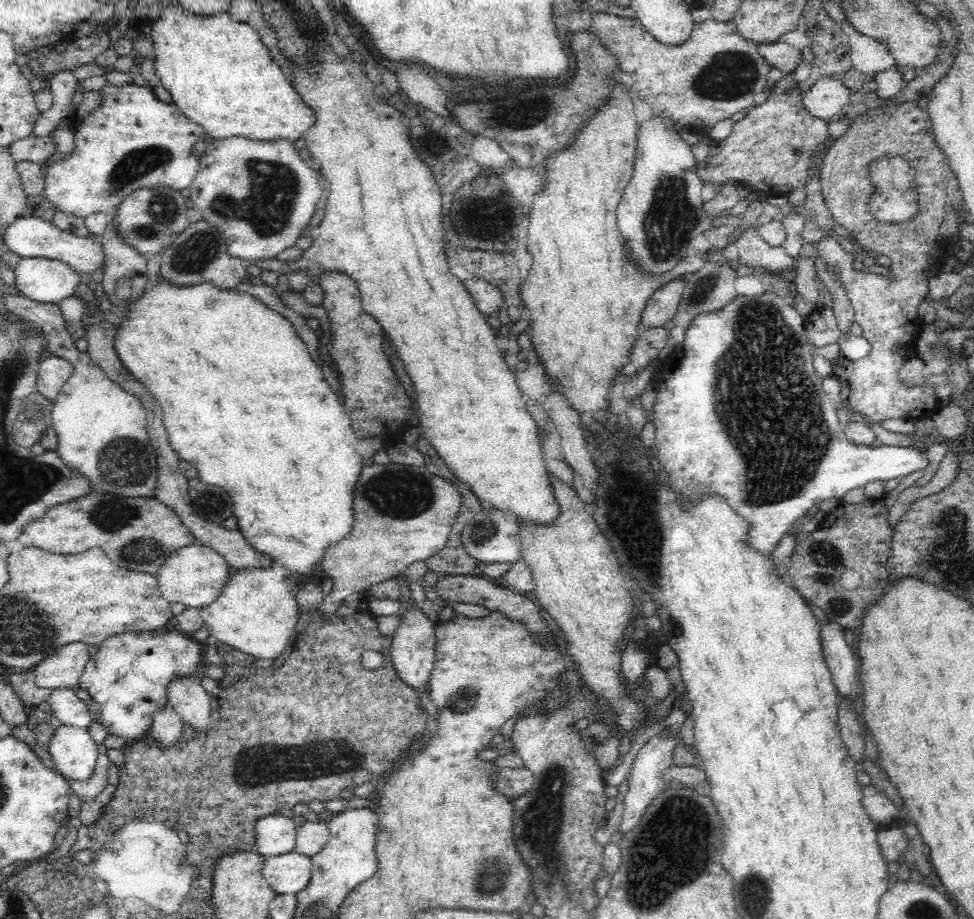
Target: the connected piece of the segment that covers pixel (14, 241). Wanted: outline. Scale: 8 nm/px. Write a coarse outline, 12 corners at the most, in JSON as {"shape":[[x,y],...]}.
{"shape":[[18,217],[3,244],[22,258],[46,258],[76,273],[104,272],[103,244],[51,221]]}

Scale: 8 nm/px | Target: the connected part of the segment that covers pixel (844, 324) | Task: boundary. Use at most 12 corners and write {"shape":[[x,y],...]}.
{"shape":[[820,256],[815,266],[818,278],[834,300],[838,334],[850,335],[855,320],[846,291],[827,272]]}

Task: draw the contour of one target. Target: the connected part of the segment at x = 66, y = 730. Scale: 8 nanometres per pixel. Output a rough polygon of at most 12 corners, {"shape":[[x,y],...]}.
{"shape":[[62,725],[48,748],[68,781],[85,781],[102,762],[87,728]]}

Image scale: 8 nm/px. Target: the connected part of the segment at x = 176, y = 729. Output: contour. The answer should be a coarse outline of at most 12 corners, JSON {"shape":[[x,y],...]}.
{"shape":[[170,704],[152,716],[150,735],[162,746],[182,740],[184,723]]}

